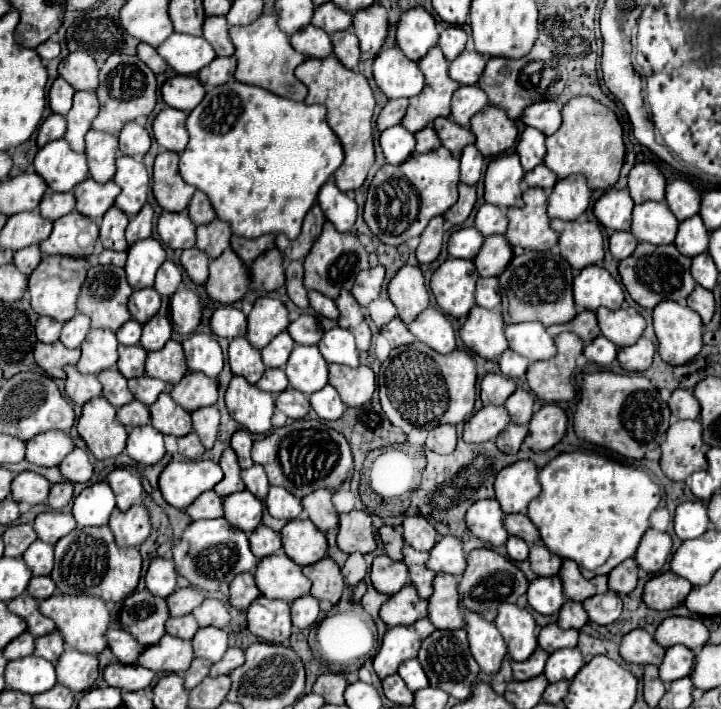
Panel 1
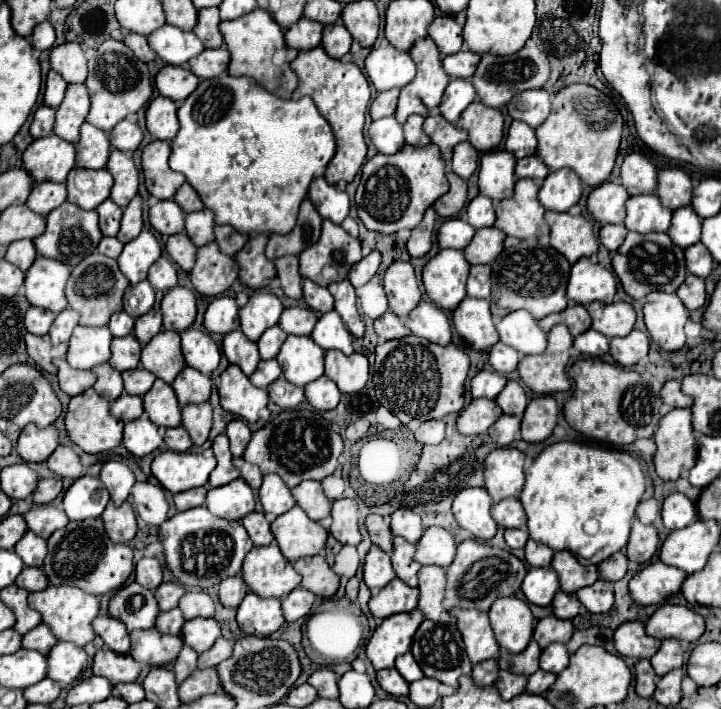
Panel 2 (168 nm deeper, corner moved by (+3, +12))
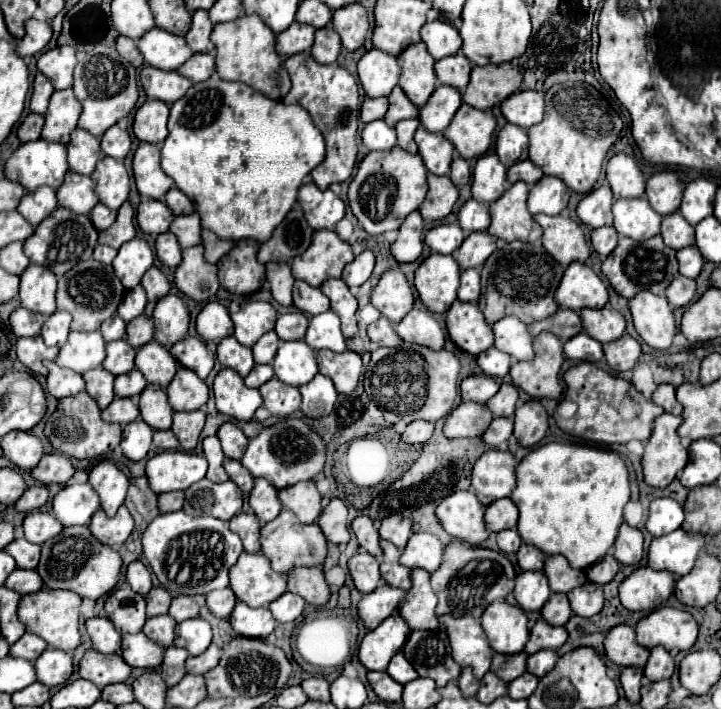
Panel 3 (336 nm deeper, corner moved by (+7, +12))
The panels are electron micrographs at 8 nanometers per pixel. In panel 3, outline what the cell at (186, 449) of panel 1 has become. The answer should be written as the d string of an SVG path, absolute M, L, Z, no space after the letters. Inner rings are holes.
M155 430L155 432L153 432L153 442L155 442L161 450L179 450L177 436L175 436L171 430Z

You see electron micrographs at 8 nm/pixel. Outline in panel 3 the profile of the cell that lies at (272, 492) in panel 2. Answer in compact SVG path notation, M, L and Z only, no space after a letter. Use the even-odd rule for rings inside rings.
M255 478L255 486L253 486L251 496L249 496L249 506L255 510L261 524L275 520L279 516L279 512L283 510L273 484L269 484L261 478Z

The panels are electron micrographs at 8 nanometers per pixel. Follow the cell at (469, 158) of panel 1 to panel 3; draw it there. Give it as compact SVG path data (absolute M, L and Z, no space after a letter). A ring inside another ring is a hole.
M455 156L453 162L451 162L451 180L455 186L463 186L469 182L471 178L471 170L469 170L469 162L461 156Z

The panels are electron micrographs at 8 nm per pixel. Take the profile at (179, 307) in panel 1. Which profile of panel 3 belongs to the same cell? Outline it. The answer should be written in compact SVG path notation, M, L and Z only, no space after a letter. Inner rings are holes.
M167 294L157 302L153 320L155 320L155 340L165 346L173 346L177 340L185 338L191 318L185 302L175 294Z

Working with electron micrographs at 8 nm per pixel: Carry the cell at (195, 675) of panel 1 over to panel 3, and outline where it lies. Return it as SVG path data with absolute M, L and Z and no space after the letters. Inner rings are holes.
M169 646L165 650L165 658L163 658L163 664L159 668L159 674L163 676L167 686L175 686L187 674L185 672L185 660L187 658L189 658L189 652L185 648Z

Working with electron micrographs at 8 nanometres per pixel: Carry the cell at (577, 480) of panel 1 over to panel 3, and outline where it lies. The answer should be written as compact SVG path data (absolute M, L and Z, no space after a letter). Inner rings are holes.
M549 442L549 444L543 444L535 450L531 450L517 466L517 486L511 494L511 500L515 502L515 506L519 508L519 534L523 538L523 542L527 544L533 544L537 546L543 554L561 554L569 560L569 564L573 568L579 568L579 570L585 570L589 568L591 564L595 564L597 560L601 560L615 544L617 540L617 532L619 532L619 526L623 524L623 508L625 504L629 502L629 496L631 496L631 488L629 488L629 470L623 462L623 458L617 454L617 452L609 452L609 450L599 450L599 448L585 448L585 446L577 446L577 444L561 444L561 442Z

